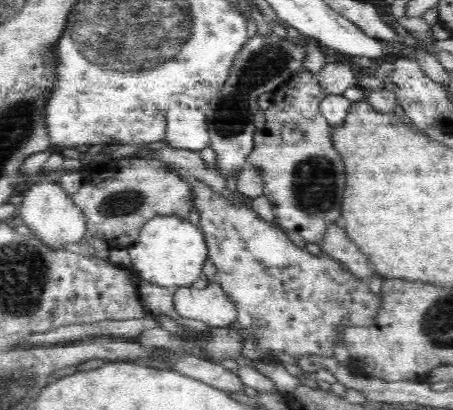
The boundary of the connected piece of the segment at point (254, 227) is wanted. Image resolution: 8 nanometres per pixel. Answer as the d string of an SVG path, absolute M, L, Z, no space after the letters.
M181 174L182 176L182 180L183 182L185 182L185 184L187 184L187 186L189 186L189 196L191 198L191 208L194 207L194 209L196 209L196 211L198 213L200 213L200 223L199 223L199 229L202 230L202 234L203 237L206 240L206 245L207 245L207 251L208 251L208 256L209 259L212 261L212 264L214 264L214 266L217 268L217 276L214 276L214 283L218 283L219 285L221 285L221 287L225 290L226 296L234 303L237 305L237 319L235 320L235 324L237 324L239 326L239 330L233 330L230 329L230 327L212 327L209 331L203 332L203 336L201 338L201 341L194 341L194 342L199 342L199 344L197 343L196 346L194 346L194 349L196 347L198 347L198 350L200 352L202 352L202 355L206 355L208 356L208 358L210 358L209 360L214 360L214 362L220 362L220 360L228 360L228 358L230 358L230 360L236 360L236 358L238 358L238 356L241 355L242 353L242 348L244 346L244 336L242 336L242 333L240 332L245 332L247 333L247 336L252 336L252 340L254 340L254 342L256 342L256 346L260 349L260 350L264 350L264 352L269 352L267 356L265 356L262 361L265 360L273 360L275 361L275 359L272 359L272 352L282 352L282 354L288 354L288 356L293 356L295 358L300 358L300 356L306 356L306 354L315 354L316 356L333 356L334 354L334 348L336 348L336 344L338 344L338 342L340 342L340 338L342 339L343 333L338 333L336 330L338 330L338 328L347 328L350 326L367 326L370 325L372 323L374 323L375 320L375 316L378 314L378 308L380 306L382 306L382 297L381 295L378 294L374 294L370 291L370 288L368 287L368 285L366 285L366 283L361 282L360 279L358 279L357 277L354 277L354 274L350 273L349 270L338 260L334 260L328 256L320 256L320 255L313 255L311 253L309 253L306 249L302 249L302 248L298 248L298 246L295 246L290 239L288 238L287 234L282 230L279 229L277 226L274 225L274 223L269 223L266 222L266 220L263 220L262 218L260 218L260 216L258 216L252 209L248 209L244 204L242 204L242 206L237 206L237 203L232 203L232 199L230 199L229 197L226 197L226 195L222 195L220 193L220 191L216 191L213 190L212 187L210 187L208 185L208 183L204 183L204 181L202 181L202 179L198 179L196 177L196 175L188 175L188 174Z

